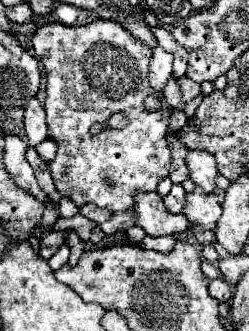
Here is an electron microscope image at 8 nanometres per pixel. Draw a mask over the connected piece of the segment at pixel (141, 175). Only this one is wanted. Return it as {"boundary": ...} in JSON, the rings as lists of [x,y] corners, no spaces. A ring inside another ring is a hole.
{"boundary":[[[96,20],[88,26],[46,24],[36,30],[32,44],[48,76],[48,134],[58,146],[56,160],[48,164],[48,170],[56,182],[56,190],[78,208],[88,202],[110,212],[132,208],[134,194],[154,192],[156,184],[168,176],[172,160],[166,144],[170,112],[166,108],[150,112],[144,106],[148,96],[158,98],[148,86],[152,52],[112,20]],[[116,112],[126,116],[128,124],[124,128],[108,128],[96,136],[88,132],[92,124],[104,124]],[[106,178],[114,184],[106,186]]]}

